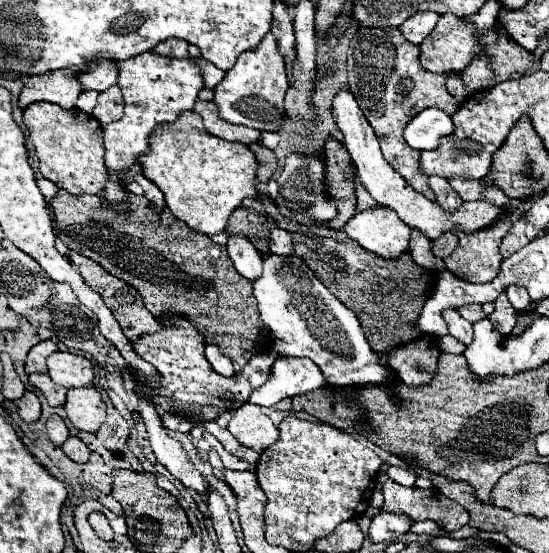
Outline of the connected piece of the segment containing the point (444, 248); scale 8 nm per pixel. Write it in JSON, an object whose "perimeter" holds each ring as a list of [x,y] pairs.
{"perimeter":[[[447,233],[447,235],[441,235],[439,239],[433,241],[431,251],[433,251],[433,255],[437,255],[439,259],[443,259],[447,253],[453,253],[455,247],[457,247],[457,235],[455,235],[455,233]]]}

